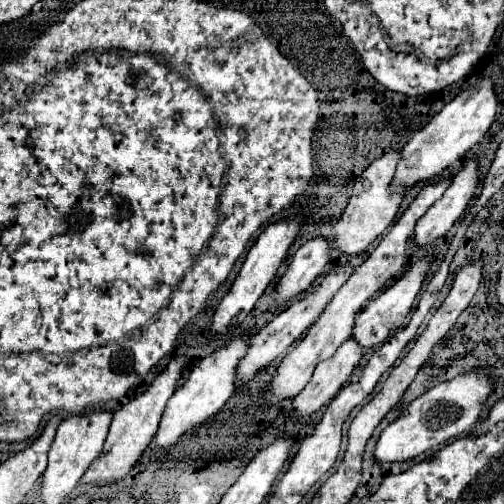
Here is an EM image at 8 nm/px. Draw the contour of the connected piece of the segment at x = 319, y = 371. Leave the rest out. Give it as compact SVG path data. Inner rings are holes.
M349 337L331 359L321 361L315 367L311 381L295 397L295 411L299 415L309 415L319 407L327 405L339 393L339 389L351 379L353 371L363 361L363 355L365 349L353 337Z

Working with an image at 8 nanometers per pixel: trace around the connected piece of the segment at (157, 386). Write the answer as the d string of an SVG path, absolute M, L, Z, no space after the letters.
M185 355L173 357L169 361L169 365L153 379L153 383L149 385L149 389L145 393L129 399L129 403L123 403L115 411L113 423L109 427L109 435L107 435L107 441L105 441L105 447L103 447L101 455L89 465L87 473L83 475L83 483L113 483L117 479L123 479L131 471L133 463L141 457L141 453L147 449L149 441L157 433L161 415L165 411L165 405L171 399L171 395L175 393L177 383L183 377L185 367L187 367L187 357Z

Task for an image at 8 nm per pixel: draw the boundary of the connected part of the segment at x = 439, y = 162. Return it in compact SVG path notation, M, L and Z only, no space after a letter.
M481 75L481 79L461 91L451 103L447 103L423 129L419 129L413 139L403 147L403 157L397 165L395 185L397 187L411 187L417 181L431 179L439 175L445 167L453 165L459 157L463 157L473 145L481 141L481 137L489 131L491 123L495 121L499 105L499 93L495 91L495 77Z

